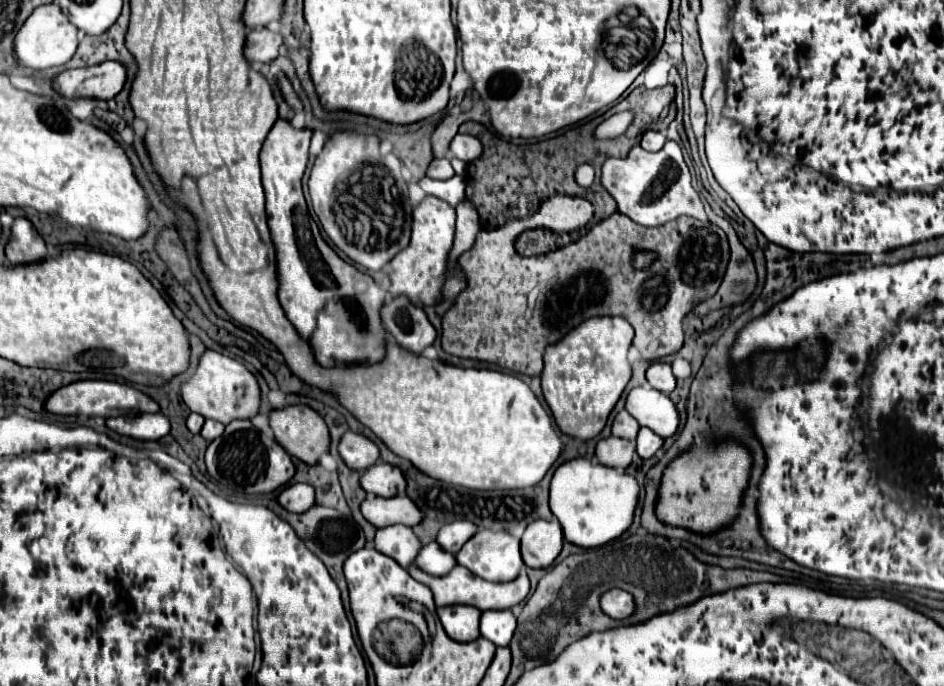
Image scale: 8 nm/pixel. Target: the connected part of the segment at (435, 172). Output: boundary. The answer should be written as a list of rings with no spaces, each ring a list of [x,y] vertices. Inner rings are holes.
[[[434,159],[428,167],[428,177],[432,177],[432,179],[444,179],[446,181],[452,175],[454,175],[454,169],[452,169],[448,159]]]

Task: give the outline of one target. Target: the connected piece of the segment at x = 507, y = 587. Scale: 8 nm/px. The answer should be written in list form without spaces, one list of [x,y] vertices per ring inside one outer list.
[[[410,565],[408,567],[408,573],[416,581],[424,583],[426,587],[430,587],[430,591],[432,591],[434,601],[436,601],[438,607],[444,607],[444,605],[472,605],[472,607],[476,607],[480,611],[488,611],[488,609],[512,609],[514,605],[518,605],[520,601],[524,601],[526,595],[528,595],[528,591],[530,591],[530,581],[528,581],[528,575],[526,573],[518,575],[514,581],[508,581],[508,583],[492,583],[492,581],[486,581],[482,577],[476,577],[468,569],[464,569],[462,565],[456,565],[444,577],[428,575],[420,567],[416,567],[416,565]]]

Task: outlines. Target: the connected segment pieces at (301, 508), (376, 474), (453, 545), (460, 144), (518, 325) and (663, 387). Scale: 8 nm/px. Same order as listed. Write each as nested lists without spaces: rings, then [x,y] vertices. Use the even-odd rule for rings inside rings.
[[[296,483],[286,487],[278,495],[278,503],[290,513],[304,513],[314,505],[314,489],[308,483]]]
[[[378,461],[376,465],[372,465],[370,469],[366,469],[362,473],[362,489],[370,495],[378,495],[378,497],[394,497],[394,495],[402,495],[404,493],[404,475],[400,473],[400,469],[396,469],[390,463],[382,463]]]
[[[454,521],[440,529],[438,543],[442,545],[444,551],[456,555],[462,549],[462,545],[476,535],[476,531],[478,529],[476,525],[472,525],[472,521]]]
[[[456,135],[450,143],[450,151],[454,153],[454,157],[458,159],[464,159],[464,161],[470,161],[470,159],[476,159],[480,157],[482,153],[482,145],[476,137],[472,135]]]
[[[548,199],[532,215],[532,219],[509,219],[496,231],[482,231],[474,247],[460,255],[458,263],[466,273],[466,289],[456,297],[454,305],[442,317],[442,349],[456,357],[468,357],[478,361],[496,363],[504,369],[522,375],[540,375],[542,373],[542,355],[544,347],[552,339],[562,339],[564,333],[574,329],[578,323],[596,317],[596,315],[620,315],[636,331],[634,347],[640,351],[642,359],[652,361],[664,355],[676,353],[682,347],[684,331],[682,319],[690,313],[700,301],[710,299],[724,277],[730,249],[724,231],[716,225],[706,225],[692,217],[678,217],[660,227],[642,227],[622,213],[614,213],[608,219],[596,223],[584,237],[578,241],[548,251],[538,257],[518,255],[514,243],[518,235],[528,229],[542,227],[542,219],[548,219]],[[638,249],[654,251],[656,261],[642,271],[636,271],[630,265],[630,257]]]
[[[654,361],[646,371],[646,379],[654,389],[658,389],[662,393],[672,393],[676,387],[676,379],[672,375],[672,369],[664,361]]]

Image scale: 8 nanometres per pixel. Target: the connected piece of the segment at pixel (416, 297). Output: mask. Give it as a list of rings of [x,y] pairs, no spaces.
[[[426,195],[418,203],[412,215],[410,245],[390,261],[392,295],[406,295],[412,303],[420,303],[420,305],[434,305],[440,301],[440,289],[446,279],[446,259],[454,239],[454,221],[456,221],[456,211],[446,201]]]

